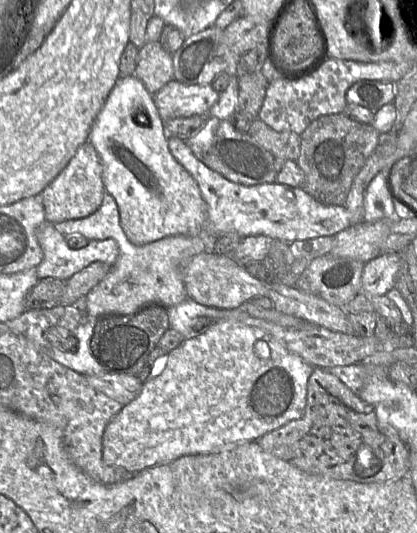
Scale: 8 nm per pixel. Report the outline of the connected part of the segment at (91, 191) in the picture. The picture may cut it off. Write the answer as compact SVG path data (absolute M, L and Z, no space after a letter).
M87 141L77 149L66 167L41 192L45 219L52 224L56 224L66 220L87 217L98 210L104 194L101 158L94 146Z

